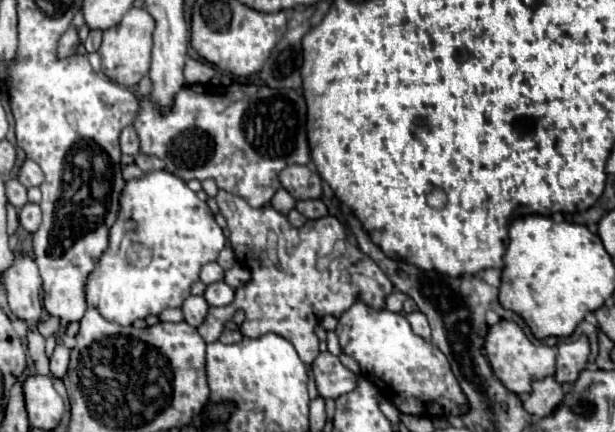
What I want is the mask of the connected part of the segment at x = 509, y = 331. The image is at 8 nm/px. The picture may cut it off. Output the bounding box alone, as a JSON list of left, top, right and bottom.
[484,322,556,394]

